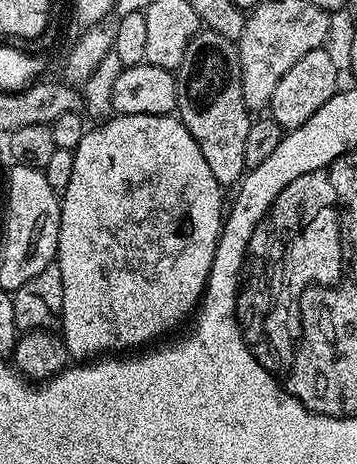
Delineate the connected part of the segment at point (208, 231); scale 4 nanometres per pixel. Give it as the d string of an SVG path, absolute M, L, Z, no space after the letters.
M116 115L92 128L85 132L82 143L78 143L74 151L74 175L70 175L70 187L66 187L60 203L60 234L54 262L62 271L62 315L59 328L68 348L68 356L72 359L96 359L101 355L136 351L167 338L171 334L168 332L178 328L184 320L185 324L195 314L203 298L204 288L208 286L210 267L214 263L222 222L226 217L226 201L224 205L224 197L220 194L223 193L222 187L210 172L202 151L198 151L194 135L186 131L179 116Z

